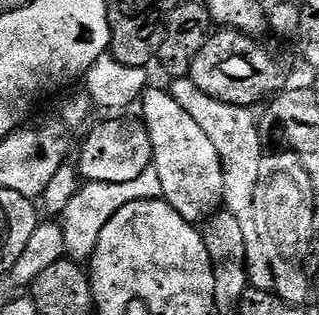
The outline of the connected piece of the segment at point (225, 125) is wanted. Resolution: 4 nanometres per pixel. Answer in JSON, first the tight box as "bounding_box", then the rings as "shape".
{"bounding_box":[170,78,272,290],"shape":[[[178,78],[171,83],[170,93],[174,96],[174,100],[178,100],[178,104],[182,109],[198,123],[198,128],[202,128],[202,132],[206,132],[206,136],[210,136],[210,144],[214,144],[214,148],[218,148],[218,156],[222,164],[222,172],[224,173],[224,201],[227,213],[232,214],[242,224],[242,230],[246,236],[246,244],[248,245],[248,277],[251,285],[262,290],[272,290],[272,269],[268,263],[268,257],[264,253],[264,245],[258,236],[258,220],[256,219],[256,189],[258,188],[258,168],[260,162],[266,153],[265,147],[260,147],[260,134],[262,135],[262,126],[252,115],[253,111],[246,106],[235,106],[234,104],[226,104],[222,100],[214,100],[214,96],[206,96],[206,92],[202,92],[202,88],[198,88],[198,84],[194,84],[192,79]]]}

